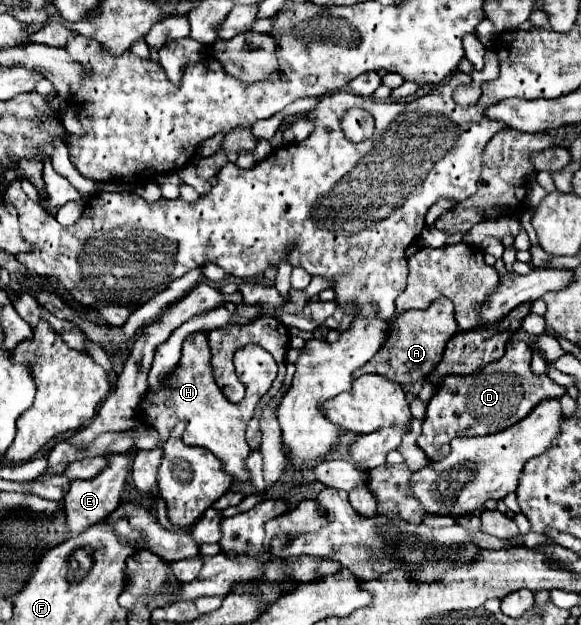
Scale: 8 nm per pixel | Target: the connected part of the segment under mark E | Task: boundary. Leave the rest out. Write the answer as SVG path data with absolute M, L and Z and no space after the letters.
M109 453L105 457L109 459L109 467L103 473L99 473L99 477L95 479L89 479L89 481L75 479L71 483L69 493L63 499L65 513L67 513L67 537L83 533L89 525L101 523L107 515L111 515L119 507L119 497L125 485L125 477L127 477L131 459L125 453Z

